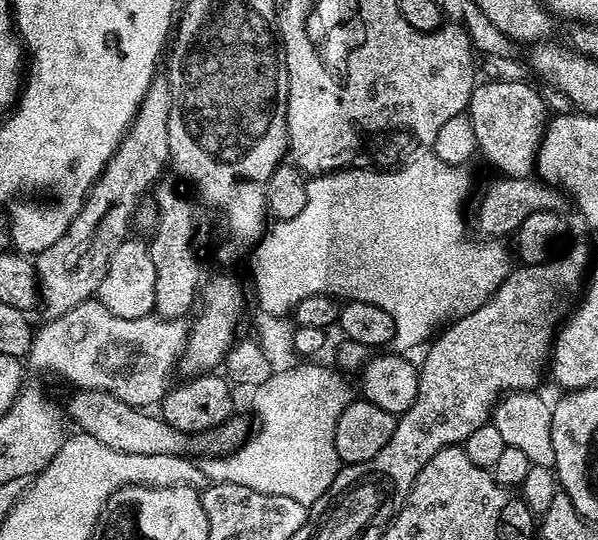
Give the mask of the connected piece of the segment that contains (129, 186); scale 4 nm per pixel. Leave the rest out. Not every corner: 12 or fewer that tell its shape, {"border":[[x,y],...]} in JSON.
{"border":[[153,79],[68,232],[35,260],[42,307],[99,292],[136,202],[169,162]]}

